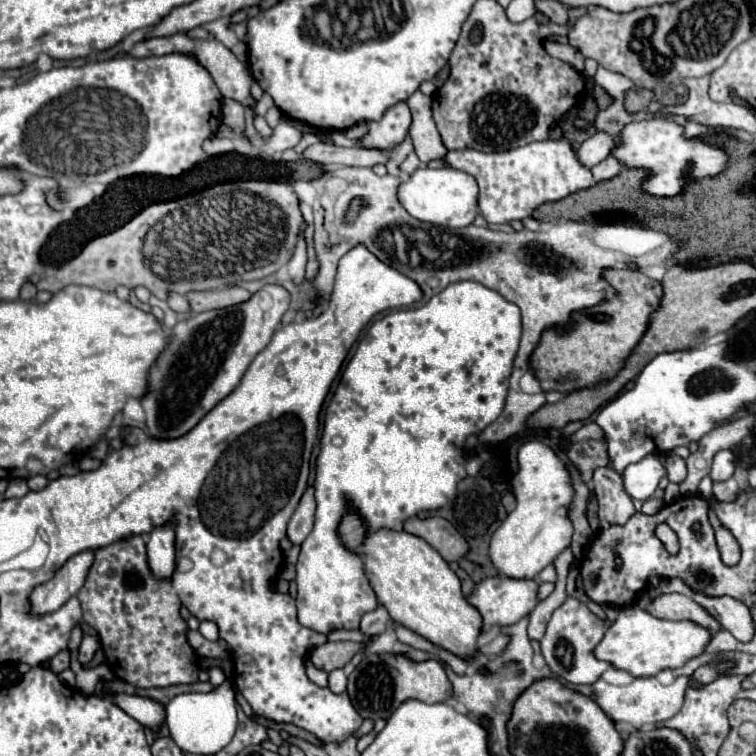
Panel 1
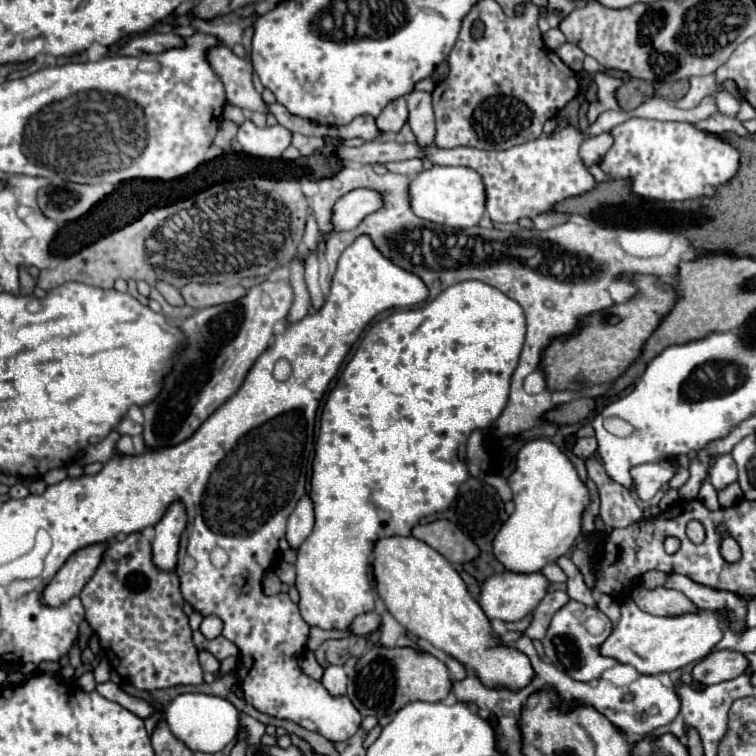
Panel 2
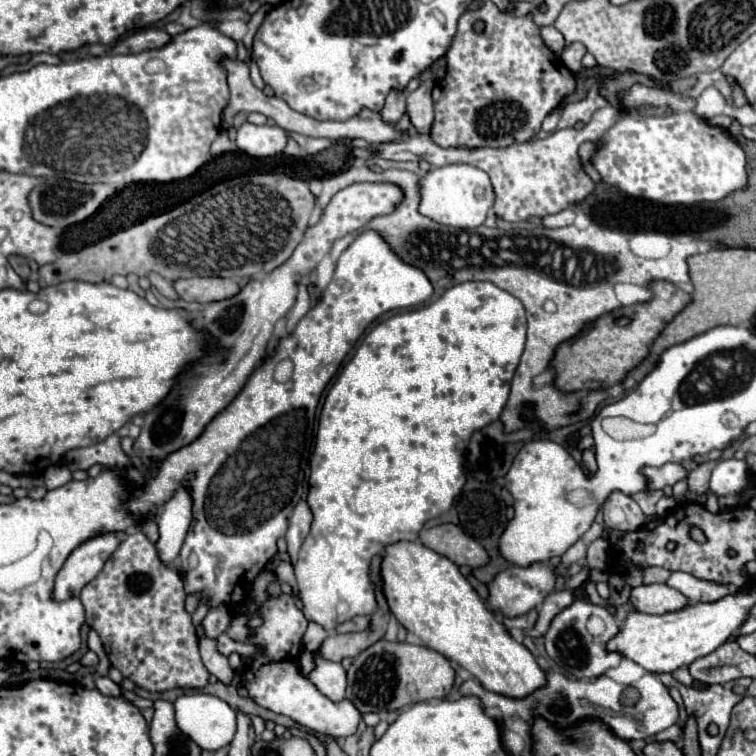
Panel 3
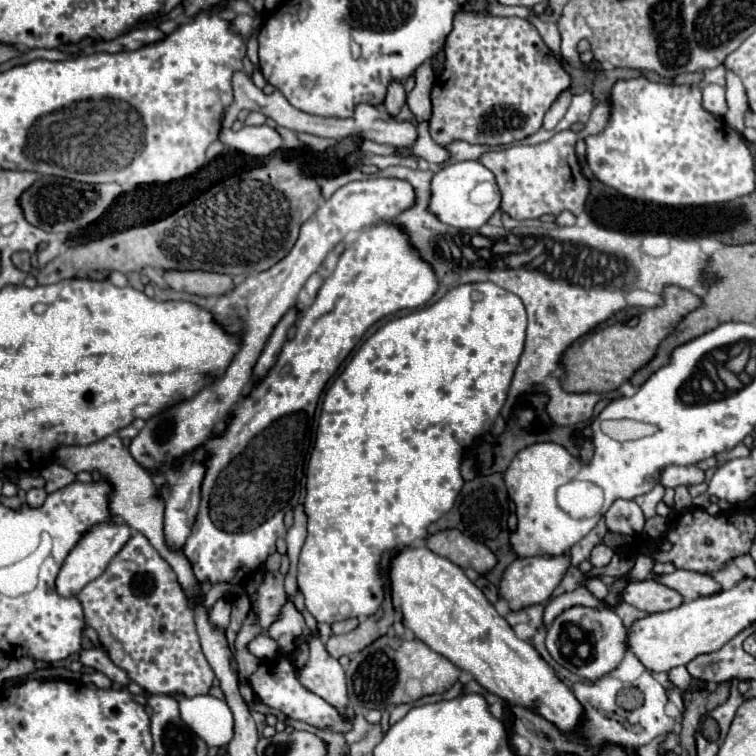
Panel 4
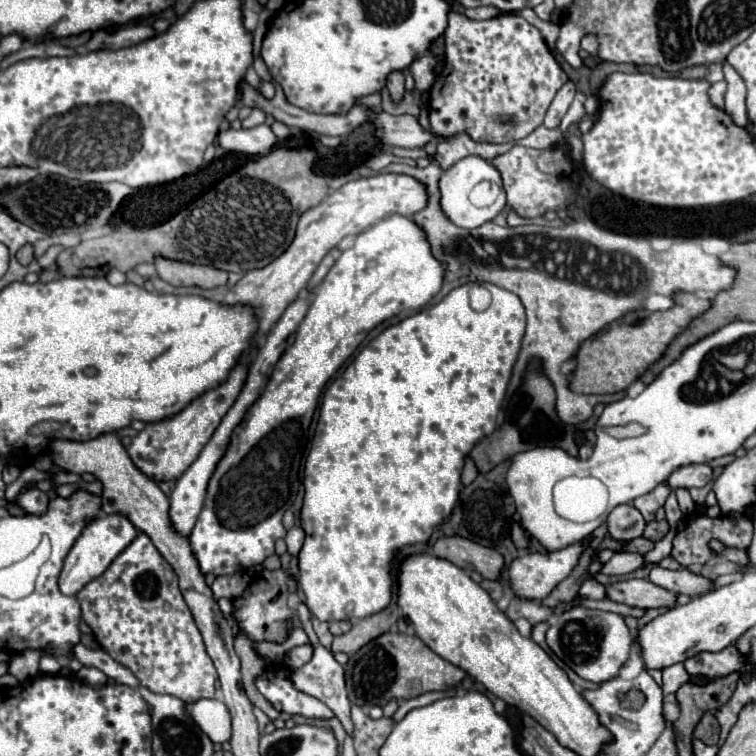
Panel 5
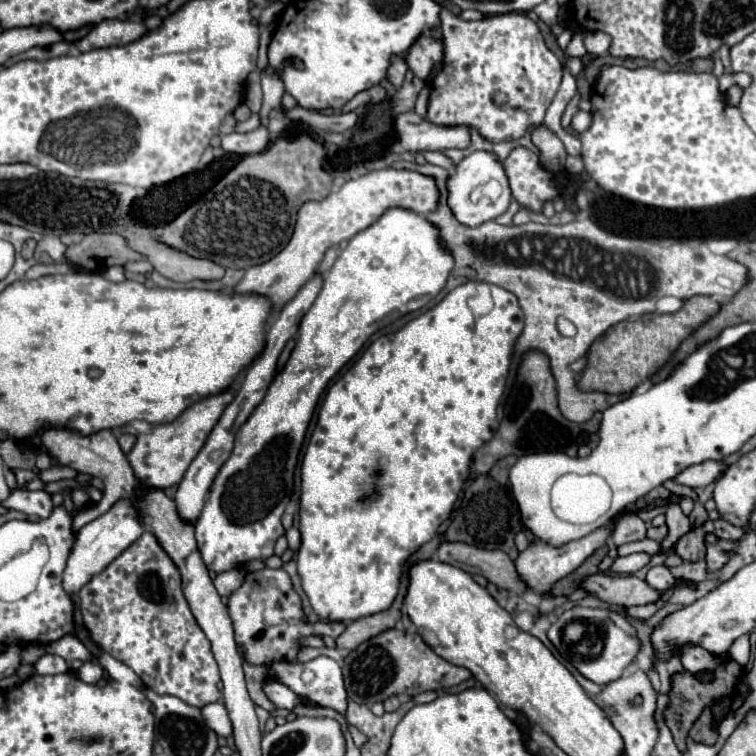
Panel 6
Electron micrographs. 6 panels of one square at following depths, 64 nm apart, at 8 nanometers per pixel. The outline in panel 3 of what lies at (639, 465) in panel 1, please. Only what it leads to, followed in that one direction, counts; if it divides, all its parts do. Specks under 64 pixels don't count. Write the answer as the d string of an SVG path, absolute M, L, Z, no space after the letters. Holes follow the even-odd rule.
M664 464L664 468L644 468L644 476L648 476L646 490L662 490L664 486L674 486L678 480L684 480L688 470L680 464Z

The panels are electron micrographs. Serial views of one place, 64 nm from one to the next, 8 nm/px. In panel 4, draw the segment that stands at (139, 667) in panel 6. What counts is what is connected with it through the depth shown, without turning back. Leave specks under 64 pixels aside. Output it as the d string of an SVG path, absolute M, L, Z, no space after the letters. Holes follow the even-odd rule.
M136 532L126 542L126 546L112 558L104 574L80 590L78 600L82 602L86 624L98 632L98 640L102 648L108 652L110 660L116 666L124 668L128 676L146 692L170 696L184 694L186 698L210 692L214 672L200 650L194 612L188 608L188 600L176 580L176 574L144 534Z

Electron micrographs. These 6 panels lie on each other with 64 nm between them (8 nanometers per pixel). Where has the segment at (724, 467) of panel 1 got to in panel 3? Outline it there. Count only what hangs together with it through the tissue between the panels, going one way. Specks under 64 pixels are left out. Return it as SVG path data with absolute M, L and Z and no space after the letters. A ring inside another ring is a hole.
M720 460L712 470L710 492L714 496L730 496L740 494L748 486L748 464L746 460Z

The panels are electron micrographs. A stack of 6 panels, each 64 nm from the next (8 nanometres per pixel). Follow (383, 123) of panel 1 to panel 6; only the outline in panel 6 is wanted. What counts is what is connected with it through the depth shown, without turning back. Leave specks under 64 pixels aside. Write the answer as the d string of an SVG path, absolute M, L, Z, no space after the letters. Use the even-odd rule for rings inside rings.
M392 56L392 58L390 58L388 78L390 78L390 82L392 82L396 88L402 86L404 76L406 76L406 70L408 70L408 66L406 66L406 62L404 62L402 56Z

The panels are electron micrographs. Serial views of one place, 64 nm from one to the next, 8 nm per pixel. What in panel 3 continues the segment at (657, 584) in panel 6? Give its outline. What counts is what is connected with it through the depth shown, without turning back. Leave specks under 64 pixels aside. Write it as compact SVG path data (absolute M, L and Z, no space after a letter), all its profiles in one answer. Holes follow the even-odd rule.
M672 572L672 576L666 580L670 588L676 588L682 592L690 602L696 600L720 600L720 596L726 596L730 590L724 584L700 580L688 572Z

